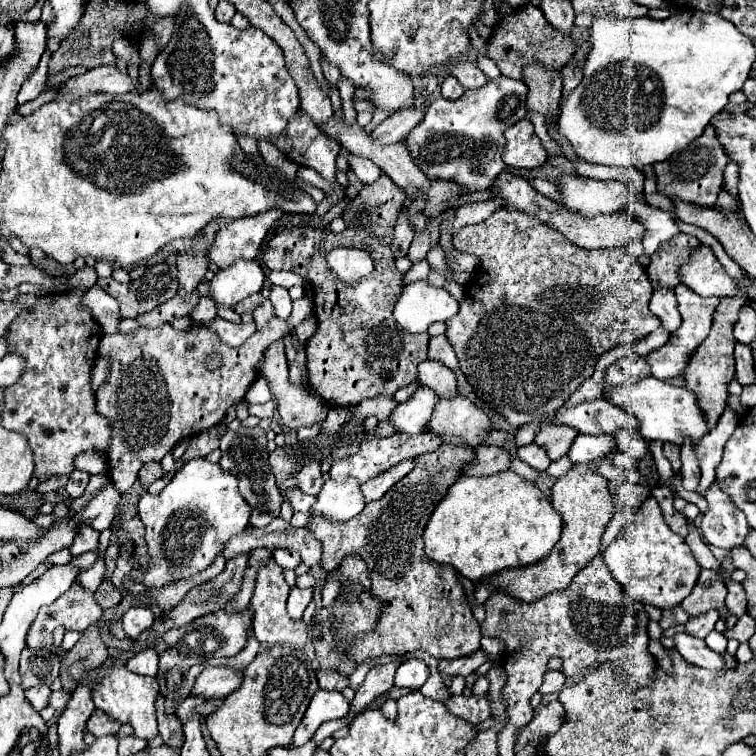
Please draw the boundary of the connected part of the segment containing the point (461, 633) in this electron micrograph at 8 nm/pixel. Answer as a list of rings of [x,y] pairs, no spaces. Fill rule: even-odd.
[[[441,443],[437,451],[419,455],[413,471],[395,483],[379,501],[367,503],[357,517],[345,523],[321,517],[309,519],[309,529],[315,539],[323,543],[321,567],[331,571],[343,557],[351,553],[361,555],[371,571],[371,591],[383,601],[383,613],[375,631],[349,645],[349,657],[355,663],[417,649],[423,649],[437,659],[457,659],[479,649],[481,629],[465,599],[455,569],[427,559],[421,539],[435,505],[447,495],[463,469],[471,465],[471,459],[475,459],[473,447]]]

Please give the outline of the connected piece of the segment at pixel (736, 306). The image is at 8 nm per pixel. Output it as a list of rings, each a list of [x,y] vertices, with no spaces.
[[[739,285],[739,295],[733,299],[721,299],[715,317],[713,317],[713,327],[711,333],[707,335],[707,339],[703,341],[703,345],[695,351],[695,355],[691,357],[691,363],[687,363],[687,371],[683,373],[687,389],[695,391],[697,399],[699,399],[699,407],[703,407],[703,415],[707,419],[707,425],[711,429],[715,429],[725,405],[727,405],[727,383],[733,381],[735,377],[735,357],[733,357],[733,349],[735,349],[735,339],[733,339],[733,325],[739,317],[739,311],[743,307],[743,303],[747,301],[745,291]]]

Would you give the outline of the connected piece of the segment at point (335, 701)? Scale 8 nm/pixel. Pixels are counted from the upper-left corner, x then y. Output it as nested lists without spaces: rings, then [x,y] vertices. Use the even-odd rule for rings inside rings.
[[[319,689],[313,695],[303,721],[293,735],[293,745],[299,747],[299,745],[307,743],[315,735],[315,731],[319,729],[321,723],[325,723],[329,719],[341,719],[347,715],[347,711],[349,711],[349,703],[345,701],[345,697],[339,691]]]

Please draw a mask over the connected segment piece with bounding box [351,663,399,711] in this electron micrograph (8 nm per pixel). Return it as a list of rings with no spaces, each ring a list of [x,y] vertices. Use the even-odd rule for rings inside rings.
[[[387,663],[387,665],[373,667],[367,673],[363,685],[357,689],[355,699],[351,703],[351,709],[363,711],[375,697],[387,693],[393,687],[393,677],[395,677],[397,667],[399,667],[399,663]]]

